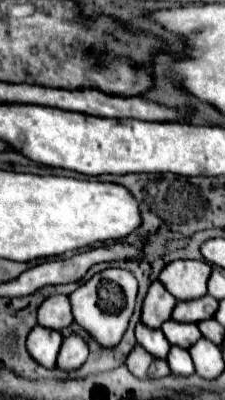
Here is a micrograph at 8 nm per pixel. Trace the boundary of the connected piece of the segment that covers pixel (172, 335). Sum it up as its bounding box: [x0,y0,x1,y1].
[161,319,201,349]

